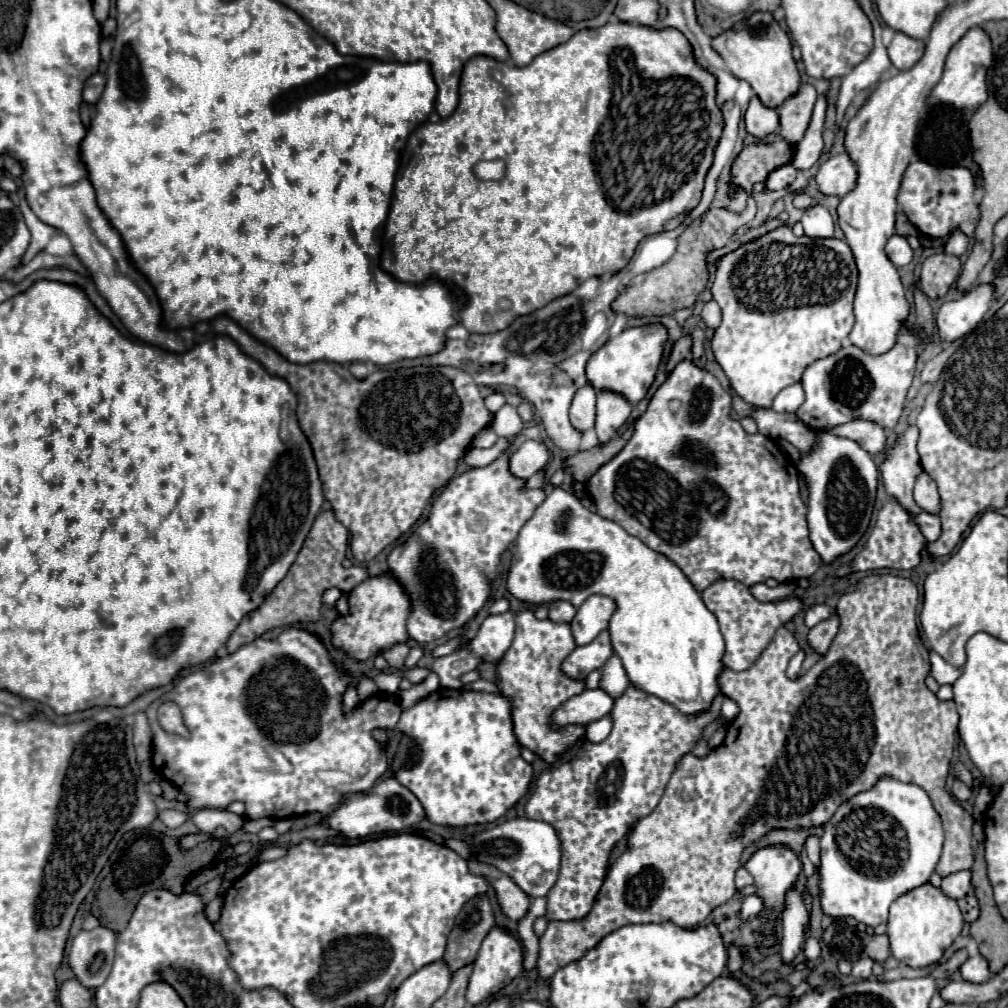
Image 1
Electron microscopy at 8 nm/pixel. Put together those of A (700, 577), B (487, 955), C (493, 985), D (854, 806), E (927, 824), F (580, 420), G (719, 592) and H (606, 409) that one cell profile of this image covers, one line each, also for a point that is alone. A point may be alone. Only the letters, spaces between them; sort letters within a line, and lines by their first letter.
A
B C
D E
F
G
H

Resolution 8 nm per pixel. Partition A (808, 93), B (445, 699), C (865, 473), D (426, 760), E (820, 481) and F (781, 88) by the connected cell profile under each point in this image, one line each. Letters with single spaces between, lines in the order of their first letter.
A
B D
C E
F

